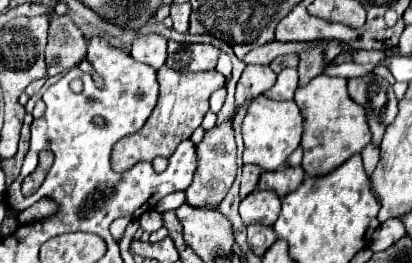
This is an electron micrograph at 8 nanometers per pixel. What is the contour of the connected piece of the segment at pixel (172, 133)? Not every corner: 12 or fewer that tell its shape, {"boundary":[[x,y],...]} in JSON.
{"boundary":[[217,70],[157,72],[159,102],[143,130],[115,144],[111,166],[171,156],[225,86]]}

